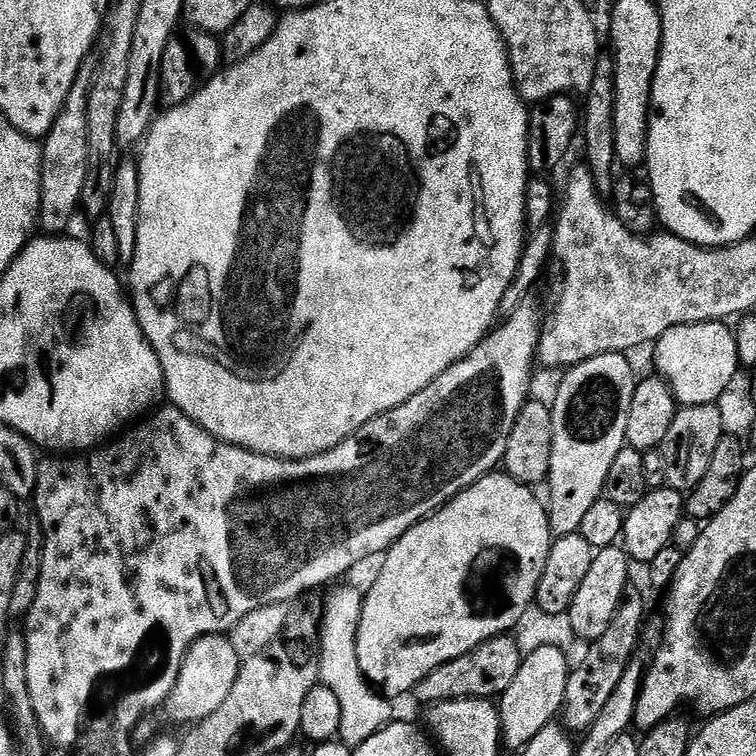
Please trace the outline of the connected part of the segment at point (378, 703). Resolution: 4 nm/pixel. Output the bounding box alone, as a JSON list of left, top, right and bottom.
[318,588,393,750]

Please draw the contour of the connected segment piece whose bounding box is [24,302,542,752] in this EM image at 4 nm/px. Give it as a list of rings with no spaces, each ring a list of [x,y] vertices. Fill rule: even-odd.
[[[532,302],[518,305],[512,313],[501,319],[492,328],[478,346],[474,346],[474,350],[470,350],[461,360],[451,364],[442,374],[438,374],[438,378],[434,378],[434,382],[430,382],[430,386],[418,390],[418,394],[414,394],[414,398],[402,402],[402,406],[398,406],[394,410],[384,412],[381,416],[375,416],[370,422],[366,422],[366,426],[359,428],[356,431],[356,435],[346,438],[338,446],[334,446],[317,456],[308,456],[304,460],[282,460],[278,456],[263,456],[257,452],[239,448],[237,444],[222,442],[218,438],[211,436],[206,430],[202,430],[202,426],[198,426],[193,420],[186,418],[186,414],[182,414],[177,408],[171,406],[165,406],[165,408],[163,406],[157,407],[147,418],[141,419],[135,426],[129,427],[119,438],[113,439],[103,446],[97,446],[79,454],[52,454],[47,457],[49,460],[46,460],[46,458],[41,459],[38,466],[38,482],[36,483],[34,505],[36,504],[36,516],[38,518],[36,520],[41,531],[44,532],[44,552],[41,558],[41,580],[38,582],[37,598],[35,598],[31,610],[27,612],[26,622],[28,622],[28,628],[26,627],[24,637],[26,638],[26,650],[28,651],[26,654],[26,678],[30,686],[30,702],[34,702],[34,714],[38,718],[40,729],[43,730],[45,737],[51,743],[53,740],[60,748],[73,748],[76,752],[104,752],[107,748],[114,747],[123,736],[128,736],[131,732],[135,733],[137,731],[138,725],[142,720],[140,715],[143,712],[148,712],[151,708],[159,709],[164,701],[167,700],[169,694],[174,690],[176,679],[180,673],[182,662],[188,653],[188,648],[194,641],[200,640],[204,636],[218,636],[231,633],[232,627],[238,622],[242,622],[242,618],[246,618],[246,614],[250,614],[262,606],[270,606],[271,604],[287,605],[289,603],[288,600],[298,599],[303,592],[308,592],[311,588],[320,588],[323,584],[328,583],[328,585],[331,585],[333,582],[336,582],[331,582],[331,580],[336,580],[339,576],[346,575],[355,564],[360,564],[363,560],[370,559],[371,556],[377,555],[376,557],[379,557],[387,552],[392,547],[392,543],[398,538],[402,538],[402,534],[406,534],[406,530],[413,528],[418,521],[426,519],[433,512],[444,507],[459,492],[465,492],[469,486],[474,482],[478,482],[483,476],[487,476],[489,472],[497,471],[501,467],[506,454],[506,446],[510,442],[510,430],[514,430],[514,422],[518,420],[518,414],[522,410],[522,406],[527,404],[530,399],[528,383],[532,380],[532,363],[535,365],[538,360],[541,327],[542,312],[540,316],[539,310],[532,305]]]

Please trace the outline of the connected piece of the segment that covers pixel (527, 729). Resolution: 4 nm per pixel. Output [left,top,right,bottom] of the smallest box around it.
[498,645,569,749]

